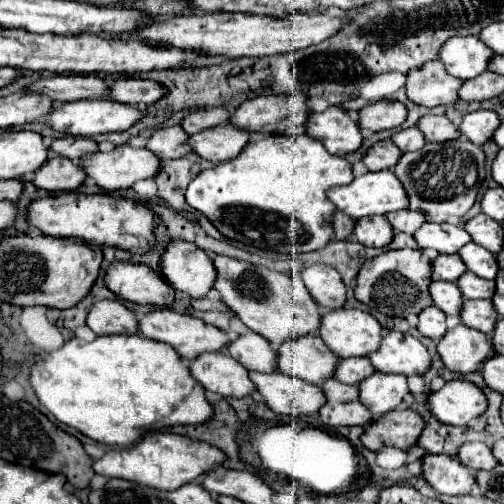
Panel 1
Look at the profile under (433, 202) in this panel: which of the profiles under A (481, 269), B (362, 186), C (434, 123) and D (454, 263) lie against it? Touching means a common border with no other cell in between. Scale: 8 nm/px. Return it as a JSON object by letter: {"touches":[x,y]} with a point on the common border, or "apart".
{"A":"apart","B":{"touches":[402,187]},"C":{"touches":[442,141]},"D":"apart"}

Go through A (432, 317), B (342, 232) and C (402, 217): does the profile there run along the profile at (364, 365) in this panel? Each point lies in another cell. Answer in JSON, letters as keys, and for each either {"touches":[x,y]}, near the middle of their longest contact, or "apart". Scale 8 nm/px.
{"A":"apart","B":"apart","C":"apart"}

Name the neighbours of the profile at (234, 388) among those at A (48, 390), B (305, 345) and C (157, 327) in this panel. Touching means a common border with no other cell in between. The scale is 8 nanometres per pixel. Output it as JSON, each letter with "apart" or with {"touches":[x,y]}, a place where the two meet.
{"A":{"touches":[194,378]},"B":"apart","C":{"touches":[204,352]}}

